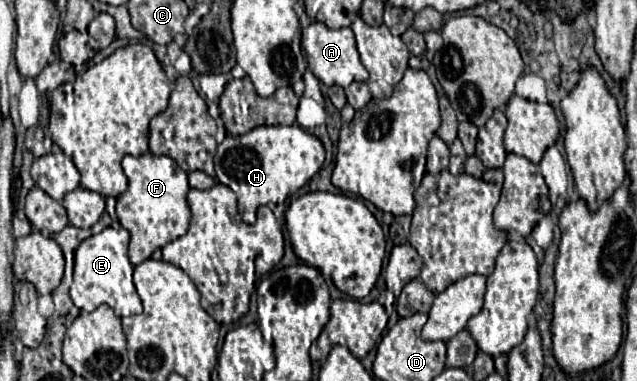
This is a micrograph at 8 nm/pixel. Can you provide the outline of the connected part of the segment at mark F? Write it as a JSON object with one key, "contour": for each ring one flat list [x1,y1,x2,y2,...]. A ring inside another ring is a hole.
{"contour":[[151,153,139,157,125,155,121,167,129,179,129,187,123,195,117,197,117,217,131,233,129,261,139,265,147,261,155,249,161,249,169,241,187,233,191,217,187,205,189,183,187,173,171,157,157,157]]}

